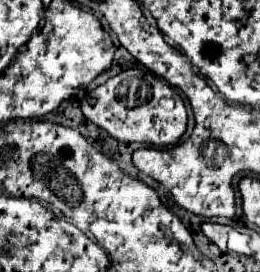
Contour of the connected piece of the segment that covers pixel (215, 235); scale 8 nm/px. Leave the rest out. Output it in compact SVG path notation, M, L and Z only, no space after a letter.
M203 223L201 231L219 245L221 251L227 251L227 233L231 231L229 225L221 225L221 223Z

